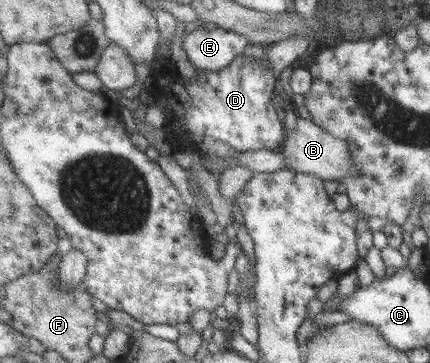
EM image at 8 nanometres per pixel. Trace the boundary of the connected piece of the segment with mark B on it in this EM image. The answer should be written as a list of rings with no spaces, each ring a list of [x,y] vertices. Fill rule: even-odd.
[[[299,116],[294,130],[286,135],[281,150],[287,158],[288,168],[316,175],[322,180],[335,180],[340,183],[342,177],[359,175],[359,170],[351,162],[350,147],[344,141],[326,133],[311,120],[304,120]]]

